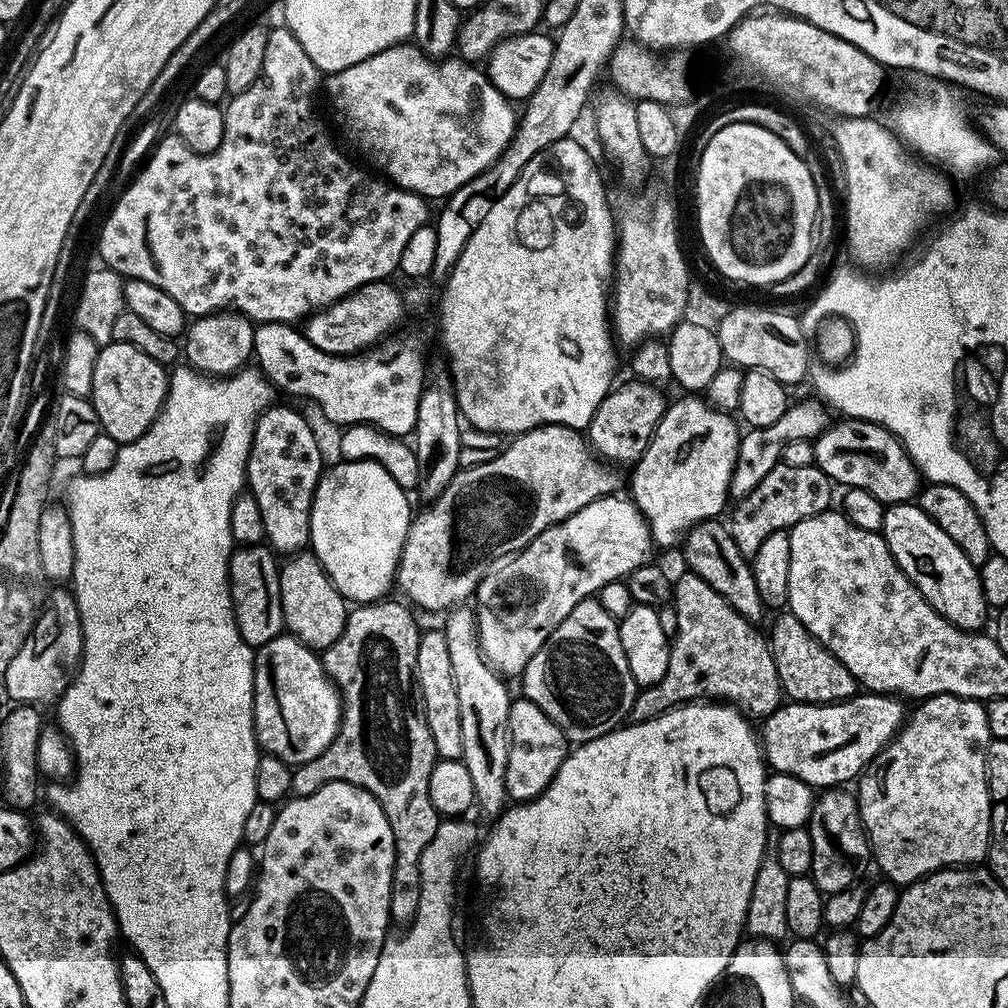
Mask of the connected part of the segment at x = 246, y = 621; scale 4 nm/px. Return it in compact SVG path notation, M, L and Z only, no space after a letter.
M264 544L237 547L228 563L228 589L232 591L232 609L240 636L253 650L285 631L280 597L280 564L271 548Z

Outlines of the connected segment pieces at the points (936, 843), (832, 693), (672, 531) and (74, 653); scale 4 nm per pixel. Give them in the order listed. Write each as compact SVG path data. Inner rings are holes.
M942 694L941 696L929 696L927 700L919 701L917 708L907 713L904 727L897 732L884 749L868 763L862 775L859 777L860 792L858 791L858 803L860 817L864 832L868 835L868 846L871 859L880 867L880 872L885 881L897 886L907 886L923 876L929 876L932 872L938 872L942 868L955 868L957 866L976 866L987 857L988 841L992 834L992 806L993 800L986 786L986 746L992 741L990 726L986 722L986 707L981 701L967 700L961 696Z
M784 610L777 616L780 617L772 624L770 643L780 687L789 701L798 704L833 704L839 700L851 700L857 695L858 685L854 674L850 674L850 670L846 670L846 666L842 666L842 662L838 662L830 650L826 650L826 646L812 637L810 630L798 622L794 613Z
M696 394L681 397L669 403L650 446L631 469L630 498L644 515L653 541L664 548L677 547L694 525L721 515L724 503L730 500L728 487L742 435L741 425L729 413L713 408L707 399Z
M56 586L47 593L44 607L36 618L36 624L32 628L32 633L28 635L28 641L20 647L18 654L10 658L10 666L6 666L6 674L2 677L2 684L8 691L8 696L12 702L30 704L33 706L45 706L51 700L56 700L64 691L73 687L76 674L80 670L80 658L84 654L84 631L80 625L80 605L77 597L71 591L67 592L67 587Z

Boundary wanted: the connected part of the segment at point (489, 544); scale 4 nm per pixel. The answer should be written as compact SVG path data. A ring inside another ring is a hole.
M543 424L541 428L531 428L509 440L512 441L505 446L504 452L503 448L497 451L490 462L461 467L440 496L431 501L428 509L421 516L419 513L408 527L400 565L396 567L396 584L417 609L444 614L471 601L476 595L476 587L493 565L521 552L551 524L570 518L570 514L582 510L582 506L613 495L619 489L616 488L620 484L620 476L616 473L619 471L597 456L577 429L564 424Z

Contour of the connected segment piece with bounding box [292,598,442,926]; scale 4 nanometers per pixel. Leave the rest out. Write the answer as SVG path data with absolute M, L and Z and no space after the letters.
M385 598L376 600L373 604L353 607L338 642L323 649L324 673L340 690L340 729L325 752L293 771L292 792L298 796L314 794L314 790L318 790L329 780L345 780L374 794L390 822L396 847L390 886L390 920L393 925L404 926L418 914L422 886L420 859L430 838L434 838L434 830L438 830L442 817L430 802L430 774L438 757L434 738L430 738L430 726L426 726L420 689L416 687L416 655L422 628L416 625L416 620L412 617L413 609L407 603L399 604L392 599Z

